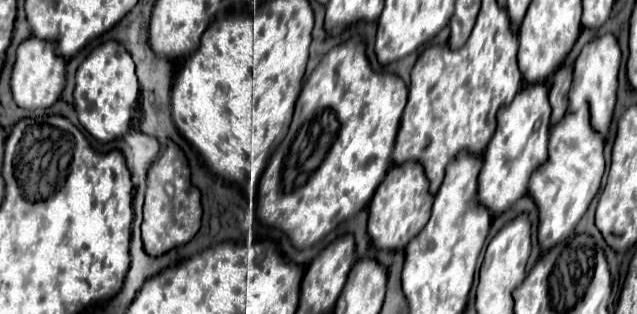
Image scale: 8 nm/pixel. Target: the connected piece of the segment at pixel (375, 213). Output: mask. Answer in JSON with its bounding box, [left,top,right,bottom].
[368,161,434,251]

